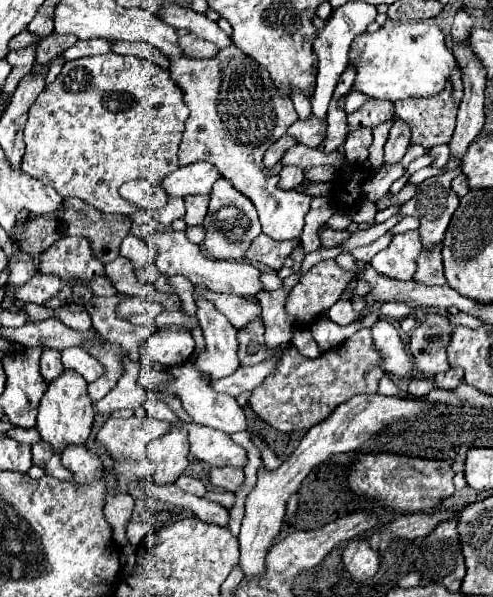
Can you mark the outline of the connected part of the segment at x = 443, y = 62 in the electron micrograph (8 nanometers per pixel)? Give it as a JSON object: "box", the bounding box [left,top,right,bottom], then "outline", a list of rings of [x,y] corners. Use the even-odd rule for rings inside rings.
{"box":[349,22,461,102],"outline":[[[403,22],[385,24],[377,32],[355,38],[349,62],[357,66],[355,88],[369,96],[397,102],[407,98],[431,98],[451,84],[451,74],[461,72],[453,52],[445,46],[445,36],[437,24]]]}

